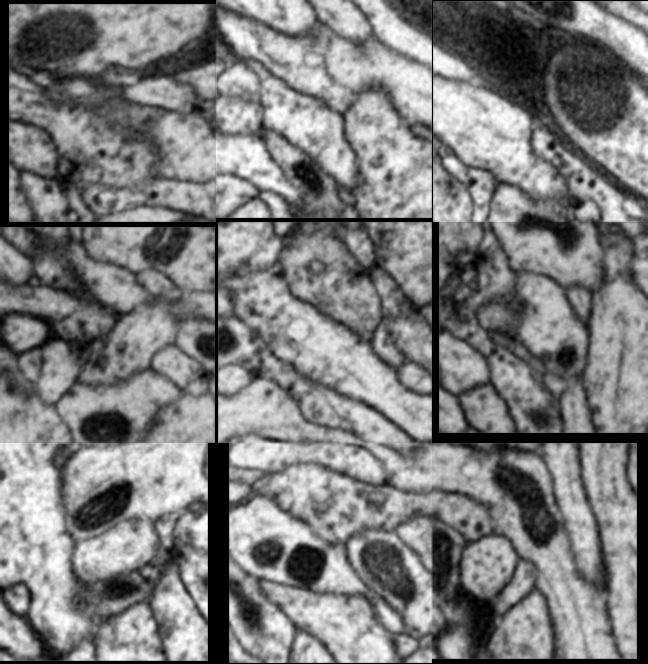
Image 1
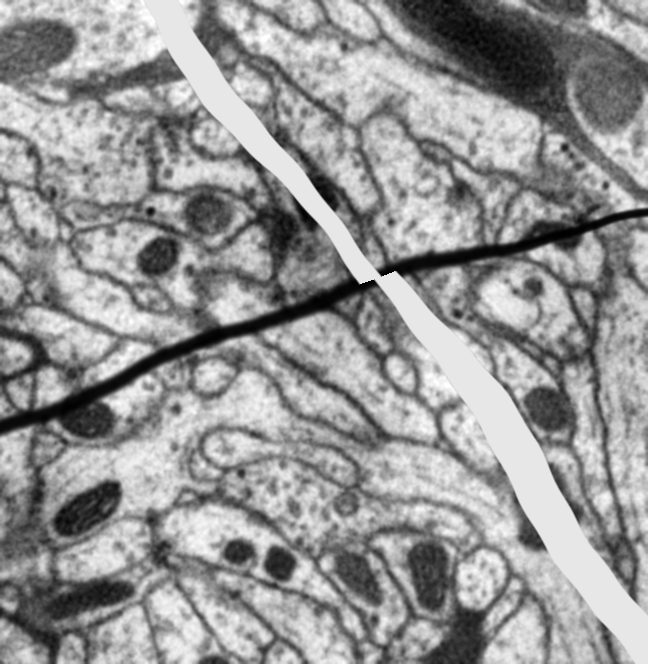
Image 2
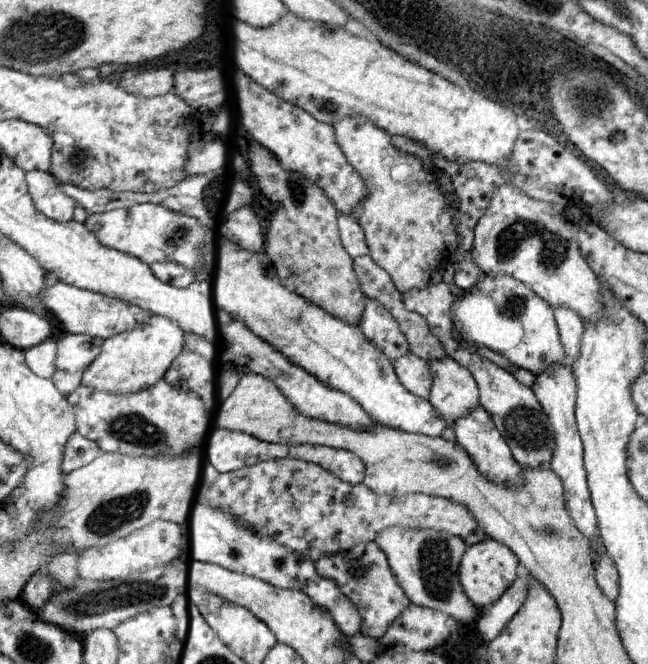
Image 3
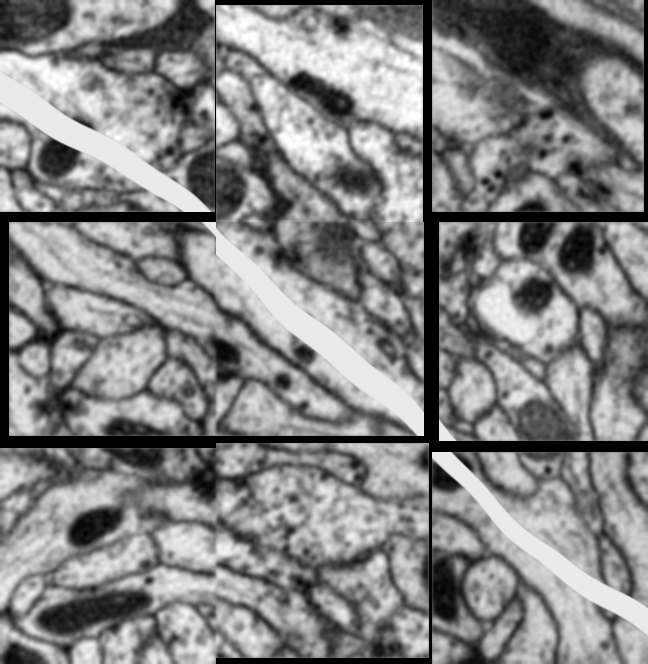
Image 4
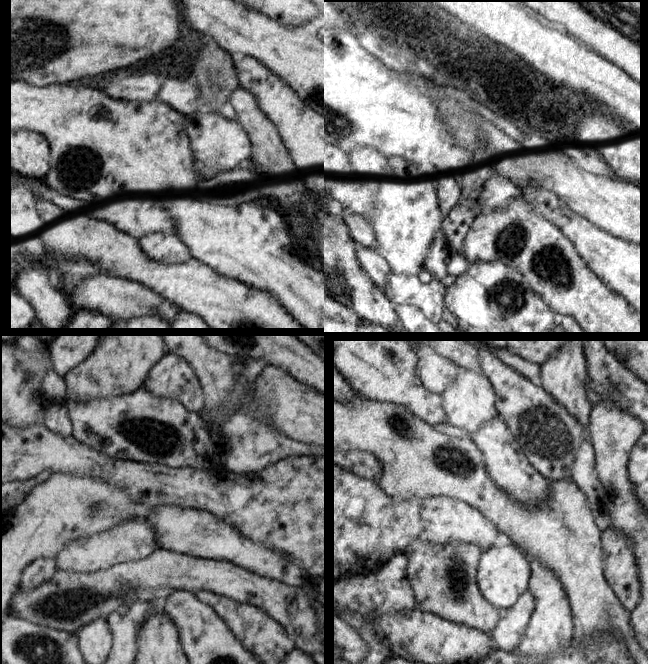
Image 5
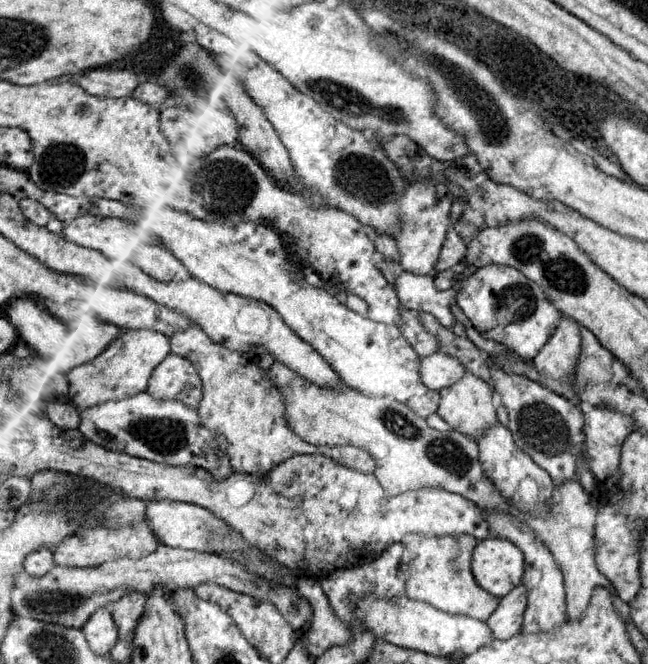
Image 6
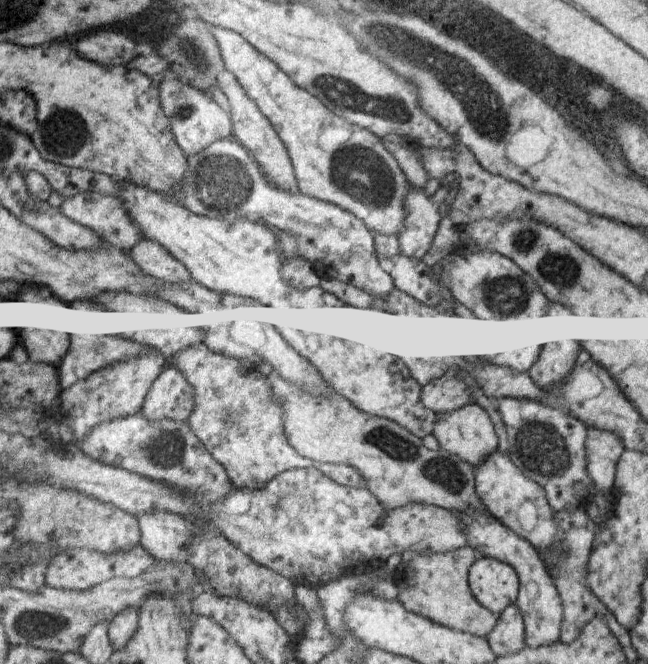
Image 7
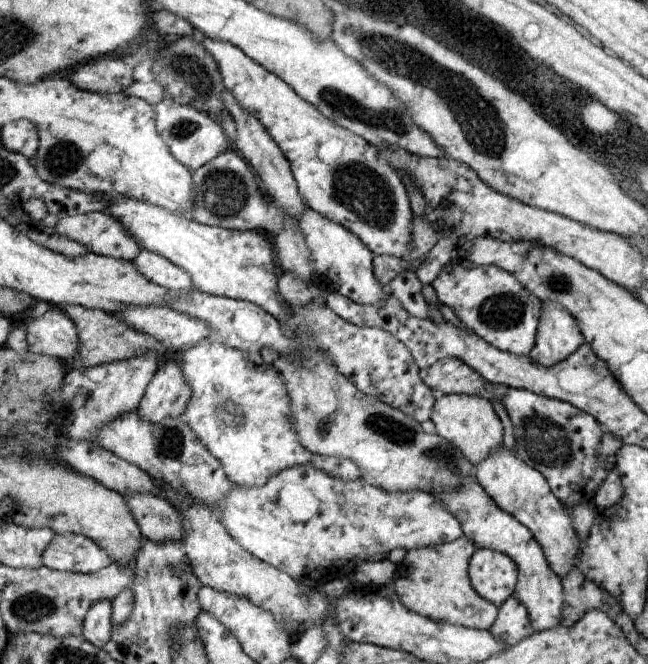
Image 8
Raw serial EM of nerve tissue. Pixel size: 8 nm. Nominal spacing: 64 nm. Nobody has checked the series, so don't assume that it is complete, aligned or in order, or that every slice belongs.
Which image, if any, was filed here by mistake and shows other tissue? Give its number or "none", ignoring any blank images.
none

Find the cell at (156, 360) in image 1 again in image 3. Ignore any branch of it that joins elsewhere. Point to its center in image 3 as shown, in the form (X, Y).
(194, 373)

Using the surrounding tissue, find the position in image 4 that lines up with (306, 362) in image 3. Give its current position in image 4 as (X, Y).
(303, 367)

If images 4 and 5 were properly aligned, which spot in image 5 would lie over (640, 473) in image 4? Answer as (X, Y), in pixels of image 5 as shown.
(647, 470)

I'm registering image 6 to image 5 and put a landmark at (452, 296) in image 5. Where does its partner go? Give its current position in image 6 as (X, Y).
(466, 300)

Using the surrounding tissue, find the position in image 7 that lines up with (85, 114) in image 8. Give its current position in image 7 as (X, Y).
(85, 85)

